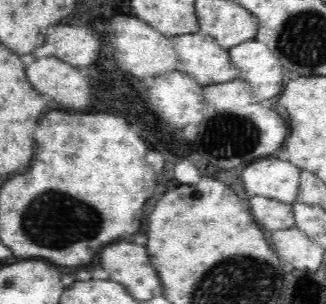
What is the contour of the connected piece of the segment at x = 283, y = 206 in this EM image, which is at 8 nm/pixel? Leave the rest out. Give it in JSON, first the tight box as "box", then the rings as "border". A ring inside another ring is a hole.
{"box":[245,195,295,232],"border":[[[261,195],[245,196],[249,211],[258,225],[269,232],[295,227],[292,204]]]}

